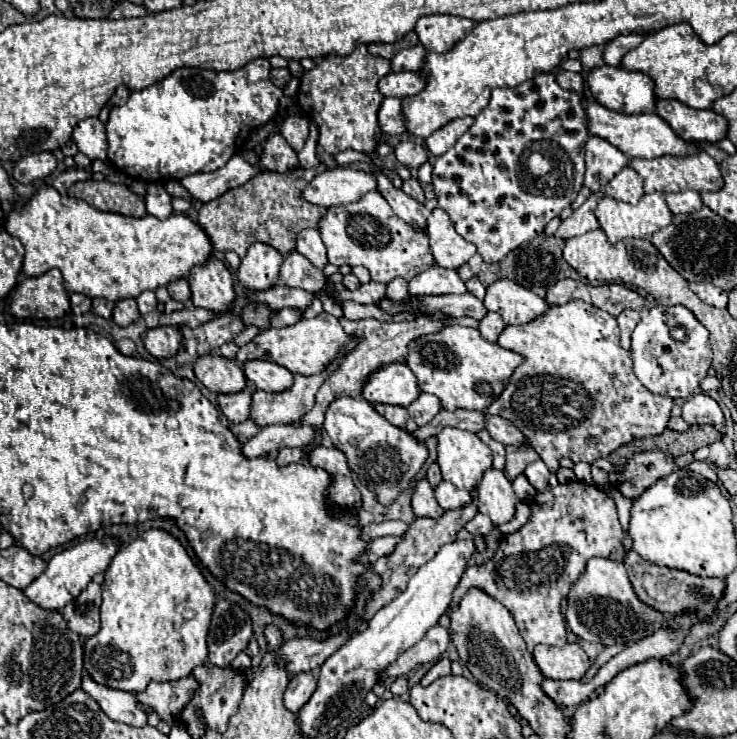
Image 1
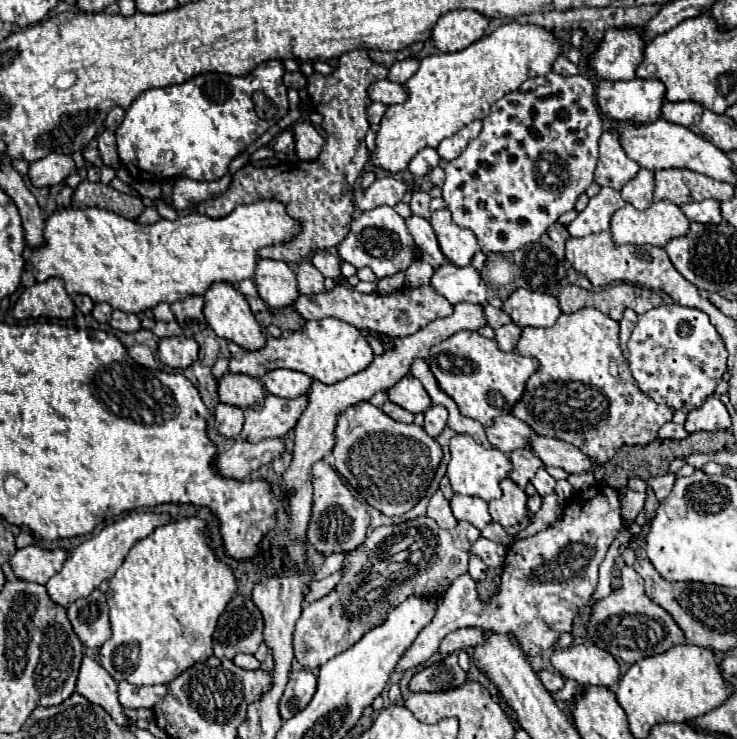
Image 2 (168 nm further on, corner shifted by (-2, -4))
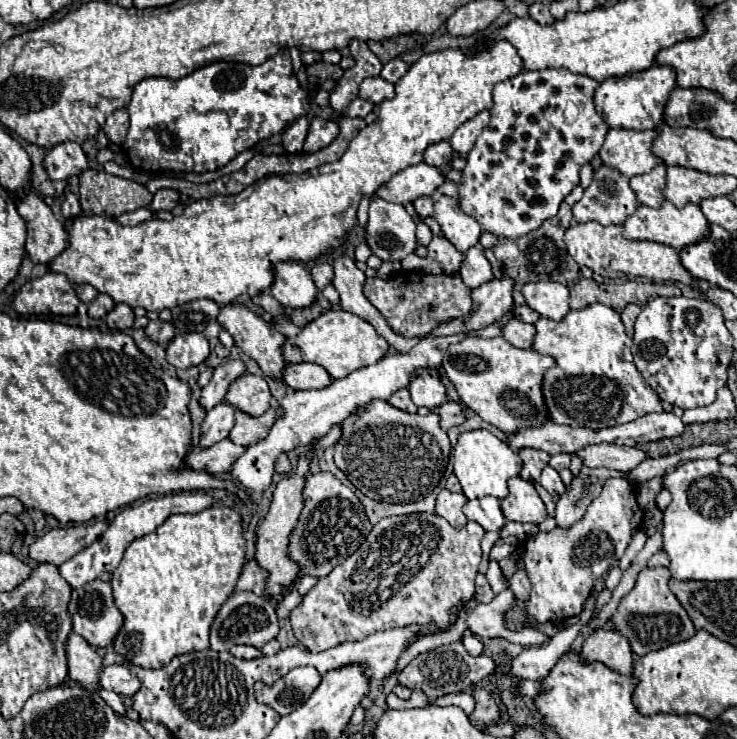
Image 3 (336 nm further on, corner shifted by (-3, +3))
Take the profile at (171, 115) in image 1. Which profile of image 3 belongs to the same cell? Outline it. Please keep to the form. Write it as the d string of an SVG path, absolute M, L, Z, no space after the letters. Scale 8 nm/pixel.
M281 48L259 66L213 62L179 80L141 80L127 106L129 132L123 152L135 168L147 172L211 172L259 140L283 132L307 110L307 90L293 72L289 48Z

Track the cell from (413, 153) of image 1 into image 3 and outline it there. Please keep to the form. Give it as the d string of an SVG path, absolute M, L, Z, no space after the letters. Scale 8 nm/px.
M445 140L445 142L437 142L437 144L431 144L427 150L425 150L425 162L431 164L431 166L445 166L449 164L453 158L453 148L451 144Z

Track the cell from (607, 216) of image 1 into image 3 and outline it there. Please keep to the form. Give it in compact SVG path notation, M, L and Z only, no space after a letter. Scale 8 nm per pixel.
M669 200L663 202L661 208L649 208L649 206L639 206L635 214L631 214L625 224L623 224L623 236L629 240L653 240L659 244L667 244L671 248L687 248L703 238L709 236L709 222L703 216L701 208L697 204L687 204L685 208L677 210Z

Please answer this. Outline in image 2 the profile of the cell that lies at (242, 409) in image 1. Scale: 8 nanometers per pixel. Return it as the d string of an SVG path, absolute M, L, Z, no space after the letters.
M218 403L216 407L216 429L226 437L236 437L244 425L244 411L236 405Z

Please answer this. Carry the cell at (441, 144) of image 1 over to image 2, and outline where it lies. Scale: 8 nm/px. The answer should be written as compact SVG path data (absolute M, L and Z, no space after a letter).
M472 121L472 123L468 123L466 127L462 127L460 131L456 131L452 137L444 139L444 141L436 147L438 155L440 155L442 159L446 159L446 161L456 159L456 157L466 149L466 145L468 145L472 139L478 137L480 129L482 129L482 121Z

